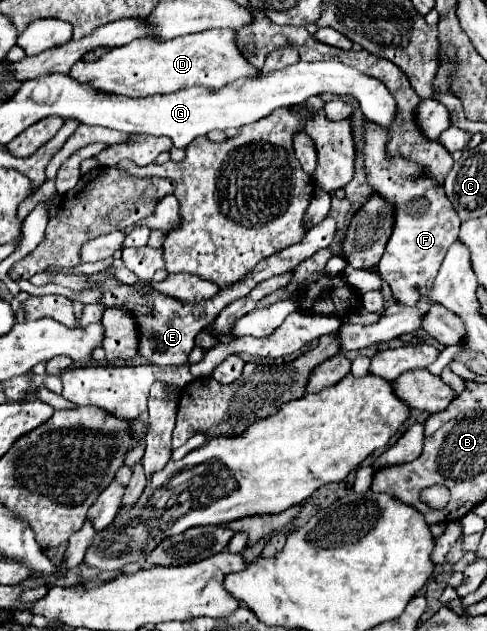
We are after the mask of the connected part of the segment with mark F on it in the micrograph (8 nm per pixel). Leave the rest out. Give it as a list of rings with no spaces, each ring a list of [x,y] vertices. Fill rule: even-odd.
[[[371,121],[363,127],[363,159],[365,175],[373,193],[393,207],[395,223],[385,247],[385,253],[377,265],[383,281],[389,283],[395,301],[407,307],[415,307],[423,295],[427,295],[437,277],[439,265],[449,249],[449,245],[459,235],[461,219],[455,213],[451,201],[443,191],[443,185],[415,161],[403,155],[389,155],[387,141],[389,131]]]

